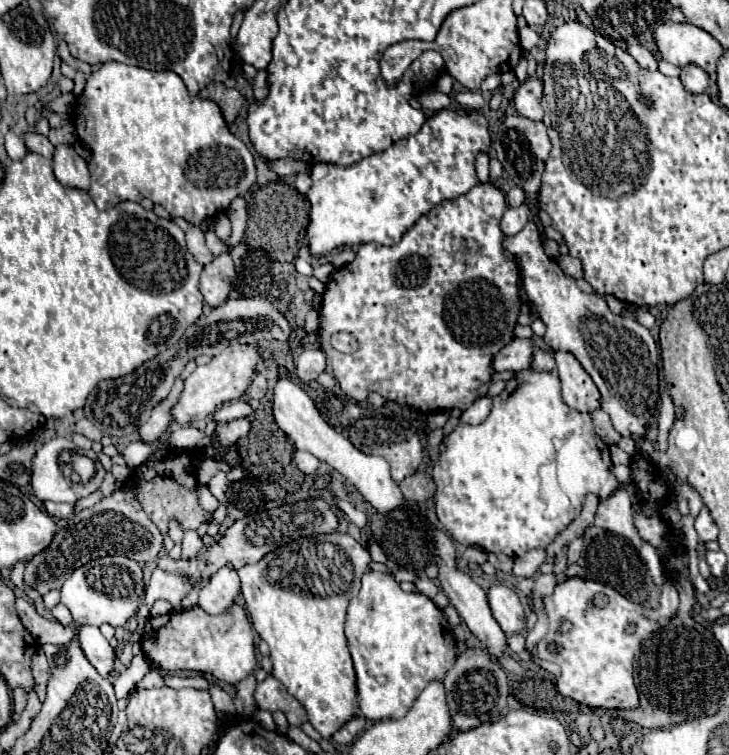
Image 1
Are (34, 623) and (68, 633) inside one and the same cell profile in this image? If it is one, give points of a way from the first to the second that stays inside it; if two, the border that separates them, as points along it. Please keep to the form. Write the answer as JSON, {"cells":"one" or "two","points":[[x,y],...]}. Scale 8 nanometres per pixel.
{"cells":"one","points":[[66,635]]}

